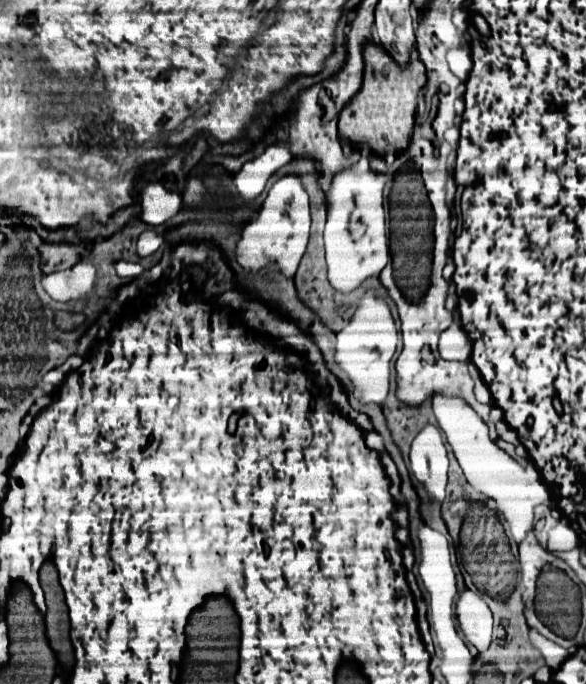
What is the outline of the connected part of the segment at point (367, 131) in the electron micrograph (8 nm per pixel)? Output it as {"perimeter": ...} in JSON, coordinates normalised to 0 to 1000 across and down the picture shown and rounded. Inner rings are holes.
{"perimeter":[[[640,60],[623,63],[623,104],[619,124],[609,139],[578,165],[578,194],[596,203],[599,212],[630,212],[640,224],[657,227],[660,221],[684,221],[698,212],[705,171],[712,162],[715,130],[725,124],[725,95],[712,75],[691,95],[667,86],[667,80]]]}

